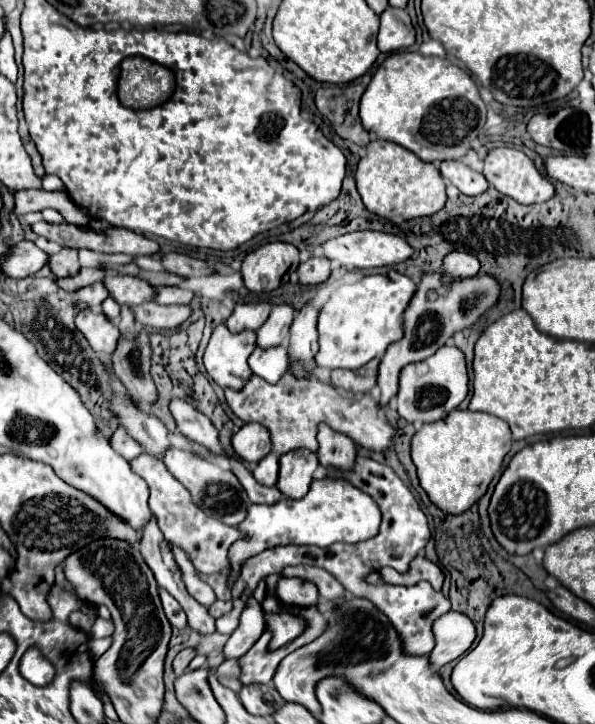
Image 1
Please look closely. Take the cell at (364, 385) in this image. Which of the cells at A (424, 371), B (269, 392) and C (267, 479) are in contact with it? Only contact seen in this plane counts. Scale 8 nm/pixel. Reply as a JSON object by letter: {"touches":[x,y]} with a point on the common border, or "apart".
{"A":"apart","B":{"touches":[347,393]},"C":"apart"}

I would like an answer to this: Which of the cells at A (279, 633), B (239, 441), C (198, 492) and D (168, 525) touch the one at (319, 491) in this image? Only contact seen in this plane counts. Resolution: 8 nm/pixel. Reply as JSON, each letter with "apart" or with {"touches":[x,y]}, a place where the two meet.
{"A":"apart","B":"apart","C":{"touches":[246,515]},"D":{"touches":[232,544]}}

